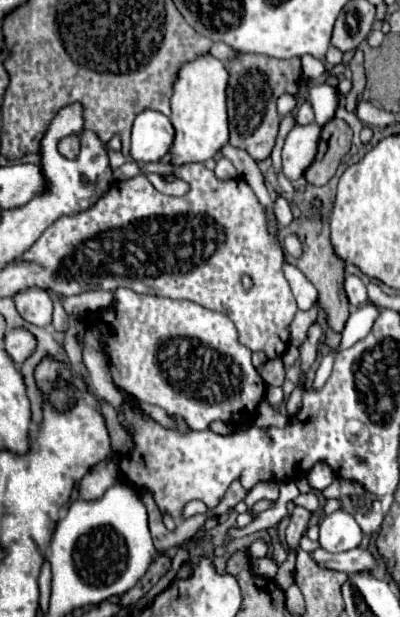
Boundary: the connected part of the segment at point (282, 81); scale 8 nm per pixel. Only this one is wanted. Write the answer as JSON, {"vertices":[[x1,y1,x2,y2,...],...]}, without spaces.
{"vertices":[[238,53,234,61,228,63,230,83,228,83,228,119,230,119,230,145,244,149,254,161,264,161,270,157,276,143,280,117,276,113,276,99,282,93,296,93,300,87,302,67,300,59,274,59,256,53]]}

